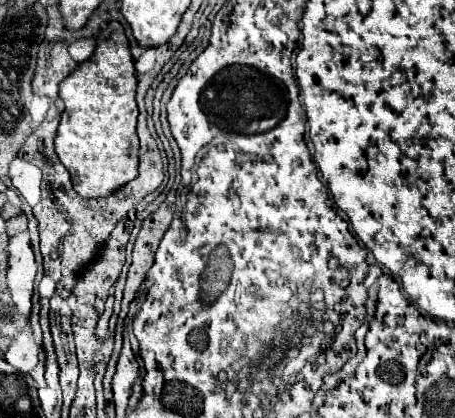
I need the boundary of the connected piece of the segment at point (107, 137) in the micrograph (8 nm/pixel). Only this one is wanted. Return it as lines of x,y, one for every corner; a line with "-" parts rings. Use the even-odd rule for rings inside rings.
111,21
107,29
99,35
91,59
81,63
59,85
59,97
65,103
65,111
61,113
61,123
55,137
55,151
59,155
59,161
69,171
75,191
85,199
107,197
137,177
139,139
137,139
135,89
137,89
137,73
135,73
135,61
129,53
129,41
125,37
121,23

